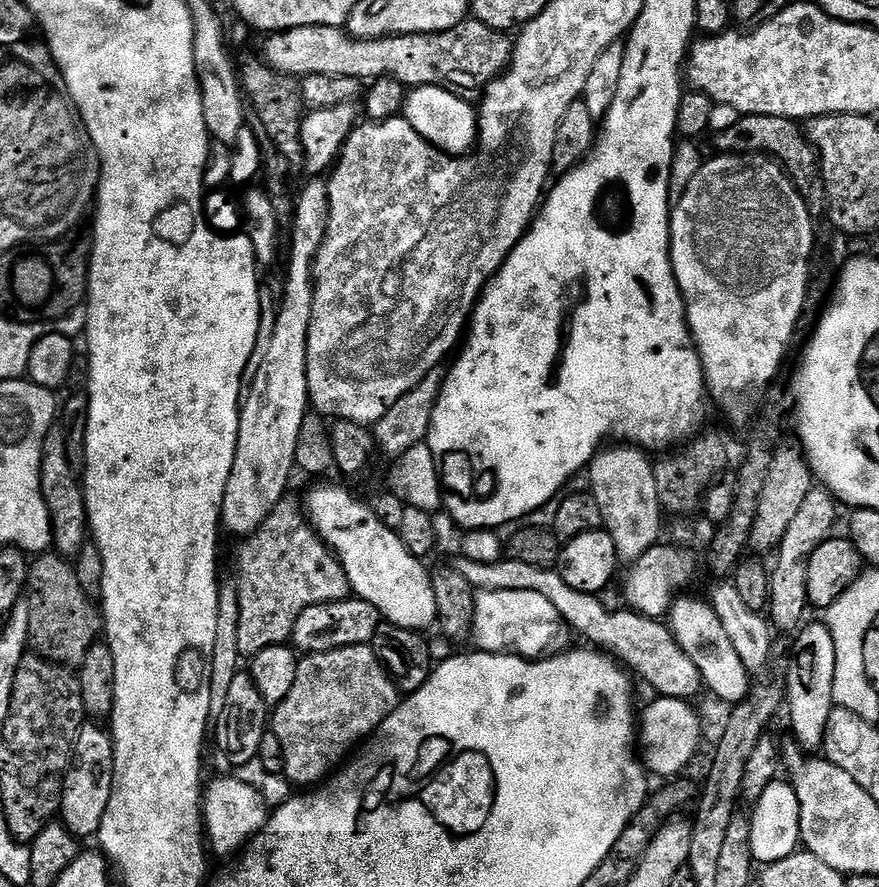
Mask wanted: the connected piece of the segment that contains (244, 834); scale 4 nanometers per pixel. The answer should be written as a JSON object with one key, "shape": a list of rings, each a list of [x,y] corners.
{"shape":[[[235,775],[224,776],[202,792],[202,811],[204,813],[204,831],[206,844],[211,855],[232,856],[244,851],[248,843],[263,830],[268,821],[270,808],[261,796],[261,791],[250,787]]]}

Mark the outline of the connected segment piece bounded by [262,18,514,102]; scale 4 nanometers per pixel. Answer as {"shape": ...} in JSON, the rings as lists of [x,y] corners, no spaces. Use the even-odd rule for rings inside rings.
{"shape":[[[466,18],[458,26],[441,32],[383,36],[377,40],[359,40],[343,27],[302,26],[265,35],[262,58],[287,76],[303,78],[314,74],[334,74],[373,82],[381,76],[396,77],[409,89],[438,86],[463,100],[476,102],[497,76],[503,76],[512,62],[514,40],[507,32],[486,26],[481,20]]]}

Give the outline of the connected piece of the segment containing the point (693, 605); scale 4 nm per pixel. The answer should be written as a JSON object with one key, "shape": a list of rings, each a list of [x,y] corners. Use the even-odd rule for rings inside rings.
{"shape":[[[681,595],[673,600],[671,609],[666,617],[678,646],[698,666],[703,687],[708,688],[727,706],[741,704],[748,697],[748,689],[752,687],[753,677],[742,666],[742,658],[734,650],[730,637],[722,622],[718,622],[718,614],[714,614],[711,603],[707,599],[695,600],[692,596]]]}

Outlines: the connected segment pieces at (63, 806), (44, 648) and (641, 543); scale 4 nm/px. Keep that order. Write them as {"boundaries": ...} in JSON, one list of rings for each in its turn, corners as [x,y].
{"boundaries":[[[[85,722],[76,735],[76,746],[68,777],[64,780],[64,793],[60,799],[59,819],[77,838],[95,837],[102,826],[102,814],[110,806],[114,786],[114,742],[112,733],[103,723]]],[[[40,554],[28,570],[26,599],[30,610],[28,643],[35,655],[52,664],[75,669],[86,658],[86,650],[102,636],[102,612],[93,597],[78,582],[75,567],[59,554]]],[[[611,447],[597,452],[586,469],[586,477],[592,483],[590,491],[594,502],[598,502],[602,510],[603,531],[614,538],[621,561],[635,562],[661,539],[662,509],[658,498],[658,482],[654,478],[654,460],[643,448]]]]}

